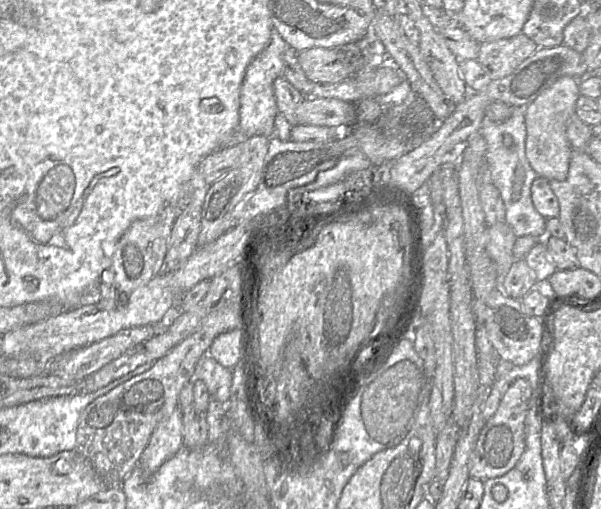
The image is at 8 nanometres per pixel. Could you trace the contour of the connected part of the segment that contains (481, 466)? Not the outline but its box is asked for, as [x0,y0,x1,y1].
[468,379,533,480]

